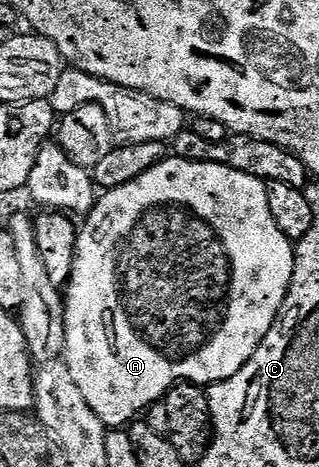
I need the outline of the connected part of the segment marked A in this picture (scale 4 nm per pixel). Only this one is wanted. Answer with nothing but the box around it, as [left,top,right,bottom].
[64,158,295,430]

